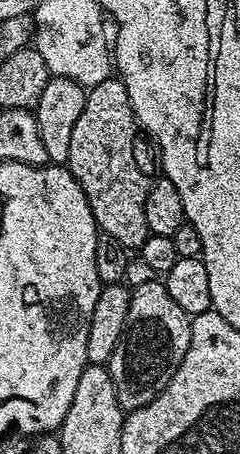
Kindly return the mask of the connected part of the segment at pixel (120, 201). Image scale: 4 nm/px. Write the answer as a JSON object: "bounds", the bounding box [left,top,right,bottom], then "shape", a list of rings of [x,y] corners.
{"bounds":[68,77,156,249],"shape":[[[109,77],[87,90],[84,109],[72,129],[68,166],[88,197],[99,232],[116,237],[127,249],[141,249],[151,234],[144,218],[144,201],[148,201],[148,189],[156,178],[156,155],[134,118],[121,79]]]}

